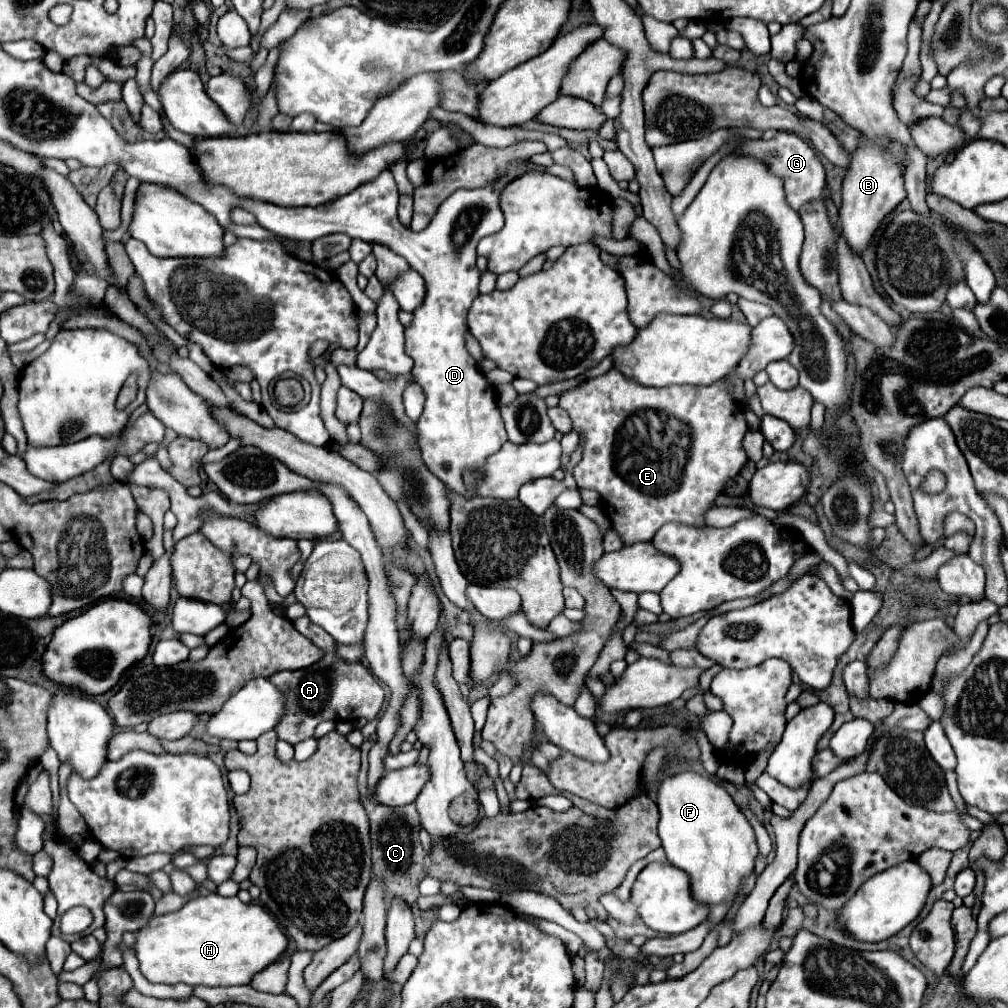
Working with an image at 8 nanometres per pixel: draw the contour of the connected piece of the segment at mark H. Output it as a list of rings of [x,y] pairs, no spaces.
[[[219,894],[199,896],[189,900],[177,912],[153,916],[147,926],[143,926],[133,944],[133,954],[139,960],[139,968],[149,982],[157,984],[189,984],[189,986],[237,986],[249,984],[253,974],[269,966],[283,954],[287,948],[287,938],[279,930],[277,922],[267,914],[267,910],[259,904],[243,904],[237,896],[223,898]]]

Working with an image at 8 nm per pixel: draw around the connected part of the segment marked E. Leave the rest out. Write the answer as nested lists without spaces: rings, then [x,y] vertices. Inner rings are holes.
[[[611,368],[597,378],[585,380],[579,388],[561,394],[559,406],[569,412],[573,428],[585,436],[583,460],[573,470],[577,486],[601,494],[613,530],[625,546],[651,540],[655,532],[669,522],[705,528],[705,512],[715,506],[727,482],[735,478],[747,462],[743,438],[749,428],[743,406],[731,396],[725,380],[711,386],[667,386],[655,390]]]

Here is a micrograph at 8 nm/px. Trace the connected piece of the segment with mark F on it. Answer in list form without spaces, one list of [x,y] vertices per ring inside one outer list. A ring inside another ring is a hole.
[[[683,772],[661,782],[657,806],[661,812],[659,838],[663,840],[667,860],[689,876],[695,902],[703,906],[731,904],[755,868],[757,842],[753,826],[727,790],[709,776]]]

